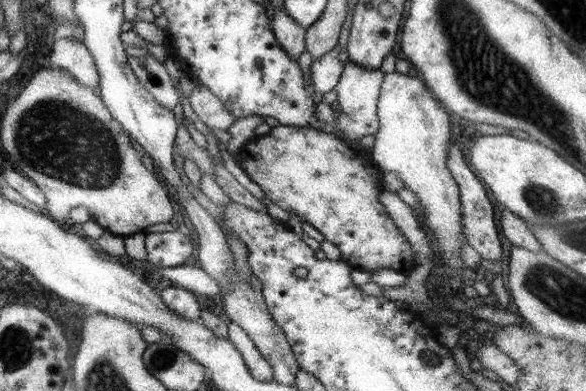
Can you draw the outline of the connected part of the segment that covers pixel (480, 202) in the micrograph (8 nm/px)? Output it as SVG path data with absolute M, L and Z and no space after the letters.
M458 148L447 149L446 168L451 172L452 178L456 181L458 187L458 200L460 203L460 231L466 243L468 243L484 260L494 262L500 259L502 250L500 249L500 240L498 240L498 230L494 224L494 212L492 206L486 197L486 191L482 183L477 180L474 174L462 159L462 153Z

